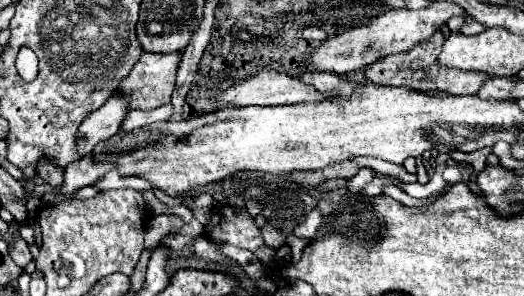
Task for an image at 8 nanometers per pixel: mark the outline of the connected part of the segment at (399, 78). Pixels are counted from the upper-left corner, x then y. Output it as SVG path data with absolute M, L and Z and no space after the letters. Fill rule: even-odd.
M434 33L428 41L418 43L414 49L406 51L406 53L396 53L384 59L378 59L370 65L364 67L364 75L368 81L376 83L376 85L398 85L398 87L408 87L412 91L446 91L452 95L476 95L480 85L488 79L482 73L468 73L468 71L460 71L454 67L442 67L438 65L438 55L442 51L442 33Z

